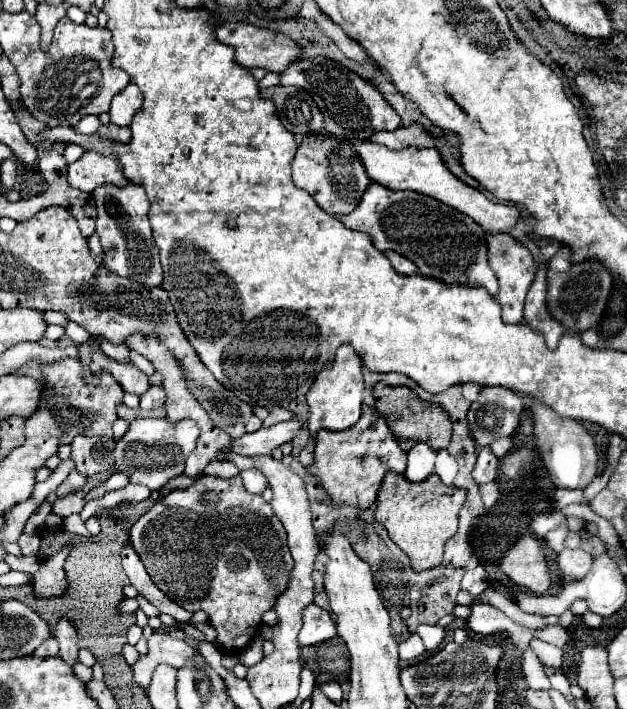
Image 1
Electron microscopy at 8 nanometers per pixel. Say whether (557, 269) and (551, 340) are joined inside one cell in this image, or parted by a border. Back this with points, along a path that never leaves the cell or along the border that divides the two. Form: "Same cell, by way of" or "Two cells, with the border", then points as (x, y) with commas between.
Two cells, with the border (546, 262), (548, 310), (557, 321), (564, 324), (567, 331)

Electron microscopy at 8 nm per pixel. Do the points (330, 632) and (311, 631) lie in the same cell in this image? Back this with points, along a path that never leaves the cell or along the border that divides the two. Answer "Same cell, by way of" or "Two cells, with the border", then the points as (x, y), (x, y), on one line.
Same cell, by way of (320, 633)

